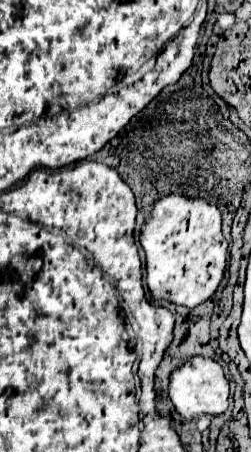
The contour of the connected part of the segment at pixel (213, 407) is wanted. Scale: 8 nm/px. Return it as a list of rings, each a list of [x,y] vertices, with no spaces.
[[[194,356],[182,368],[174,370],[170,376],[170,392],[168,392],[176,412],[186,420],[196,420],[200,416],[220,416],[228,408],[228,380],[216,360]]]

